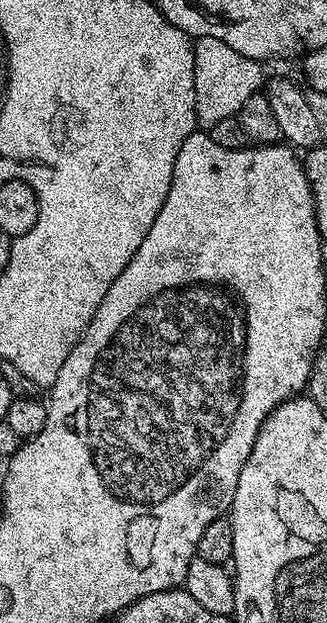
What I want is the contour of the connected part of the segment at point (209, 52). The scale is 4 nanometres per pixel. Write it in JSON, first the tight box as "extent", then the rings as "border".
{"extent":[193,37,265,130],"border":[[[197,37],[193,48],[195,118],[197,125],[206,130],[225,118],[237,117],[247,98],[263,87],[265,76],[259,61],[246,58],[218,38]]]}

